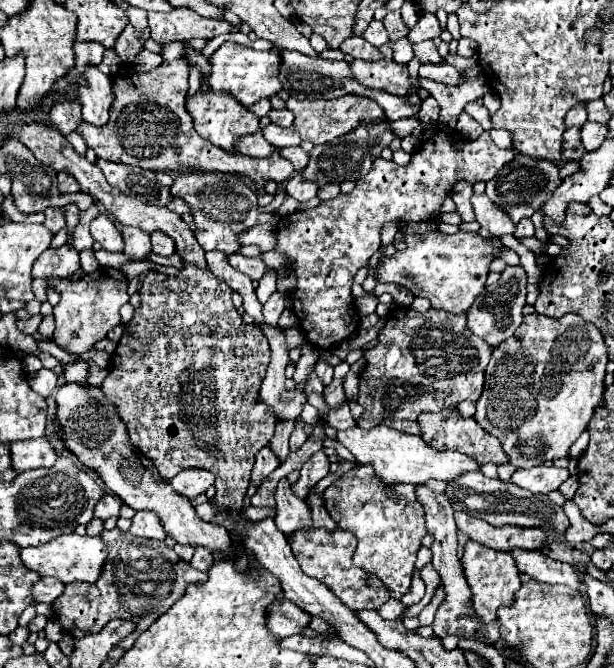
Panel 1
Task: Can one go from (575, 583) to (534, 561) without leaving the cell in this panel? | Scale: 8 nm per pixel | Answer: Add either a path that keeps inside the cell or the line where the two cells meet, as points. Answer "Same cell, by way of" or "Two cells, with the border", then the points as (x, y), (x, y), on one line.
Same cell, by way of (565, 578), (553, 574)

